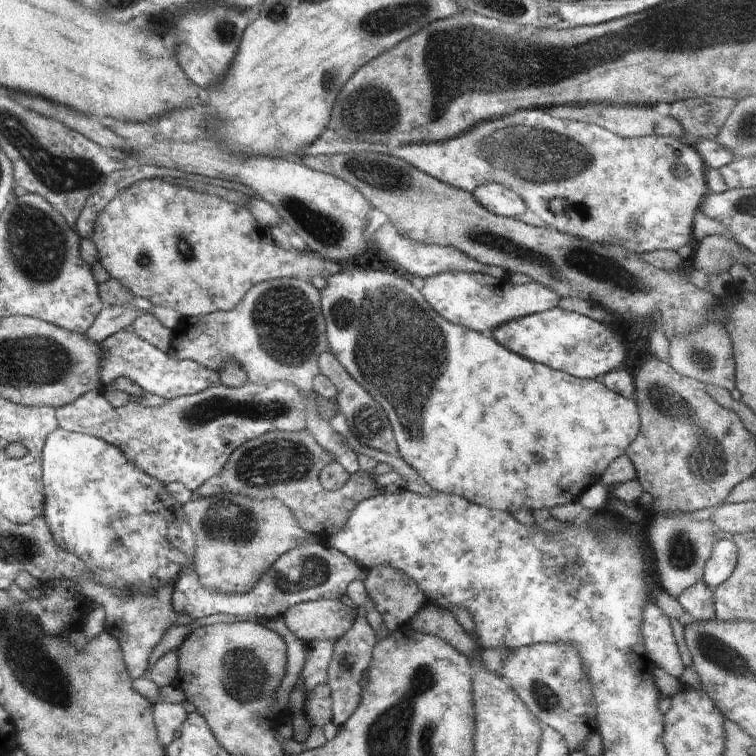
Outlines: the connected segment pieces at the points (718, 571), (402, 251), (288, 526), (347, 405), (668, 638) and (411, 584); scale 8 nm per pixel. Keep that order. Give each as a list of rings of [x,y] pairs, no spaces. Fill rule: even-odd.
[[[732,537],[713,544],[710,558],[703,568],[703,578],[708,588],[722,584],[734,572],[738,560],[738,547]]]
[[[386,222],[386,224],[378,226],[376,232],[374,232],[374,238],[372,238],[372,240],[374,240],[376,248],[380,248],[380,250],[386,254],[386,258],[388,258],[387,265],[396,266],[398,270],[402,270],[402,274],[409,278],[421,276],[425,279],[436,273],[447,272],[482,273],[499,279],[506,279],[508,277],[508,272],[503,268],[482,264],[453,246],[418,242],[417,240],[406,237],[405,234],[401,235],[401,232],[397,229],[397,226],[394,226],[394,223],[390,224],[390,222]],[[404,270],[406,270],[405,273]]]
[[[241,494],[190,499],[181,512],[195,534],[193,568],[200,582],[221,595],[245,595],[269,567],[310,534],[298,526],[290,509],[278,499],[256,500]]]
[[[330,350],[322,353],[318,359],[319,373],[324,374],[336,386],[336,404],[338,412],[344,414],[351,436],[366,448],[377,449],[391,455],[399,450],[395,436],[384,409],[372,398],[372,395],[362,388],[354,378],[348,374],[348,371],[342,366],[342,363],[334,356]]]
[[[646,601],[641,608],[639,637],[651,662],[666,674],[679,679],[685,667],[669,622],[669,618],[663,614],[658,605]]]
[[[376,565],[366,570],[364,587],[372,607],[382,614],[385,625],[390,632],[408,625],[411,618],[426,604],[426,595],[420,587],[400,569],[390,565]]]

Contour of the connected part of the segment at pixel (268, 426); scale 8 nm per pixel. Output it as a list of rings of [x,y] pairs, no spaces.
[[[247,380],[242,386],[239,387],[227,387],[220,382],[220,384],[209,386],[206,390],[197,392],[193,395],[180,395],[179,397],[168,399],[167,401],[165,400],[160,406],[157,407],[146,407],[137,402],[129,402],[125,406],[115,408],[110,405],[110,402],[104,397],[103,393],[100,393],[99,390],[92,390],[88,393],[84,393],[78,398],[75,398],[72,402],[59,406],[56,409],[56,414],[57,424],[60,428],[66,429],[67,431],[74,431],[75,433],[86,433],[88,435],[101,438],[104,442],[120,448],[120,450],[146,474],[157,478],[165,485],[170,484],[170,482],[182,482],[184,486],[190,488],[190,490],[194,492],[198,490],[199,486],[205,480],[208,480],[211,476],[214,476],[226,464],[228,457],[234,452],[234,449],[242,446],[246,441],[258,438],[259,436],[262,436],[262,434],[269,433],[270,431],[297,431],[306,428],[306,405],[307,399],[299,393],[297,387],[291,385],[289,382],[274,381],[273,383],[262,382],[261,384],[258,384]]]

